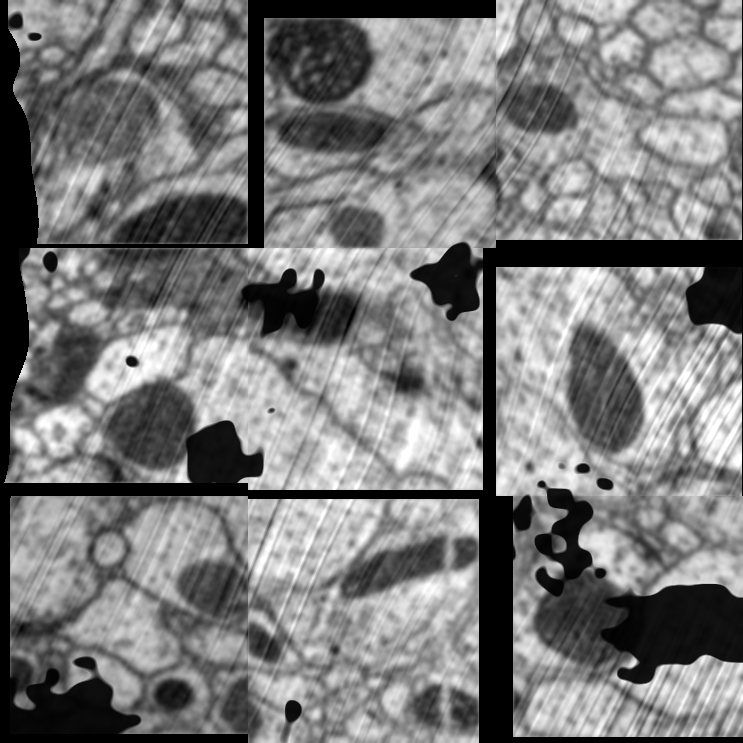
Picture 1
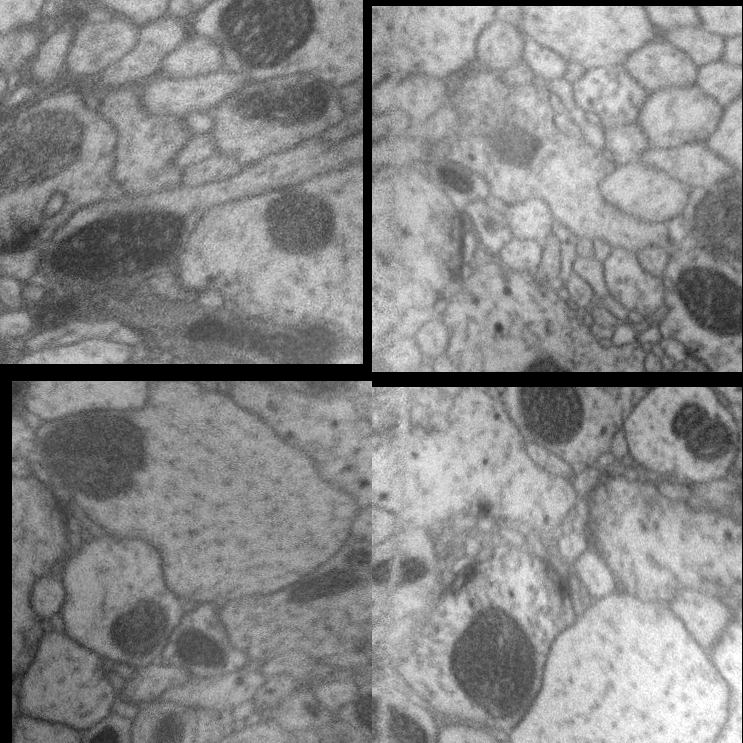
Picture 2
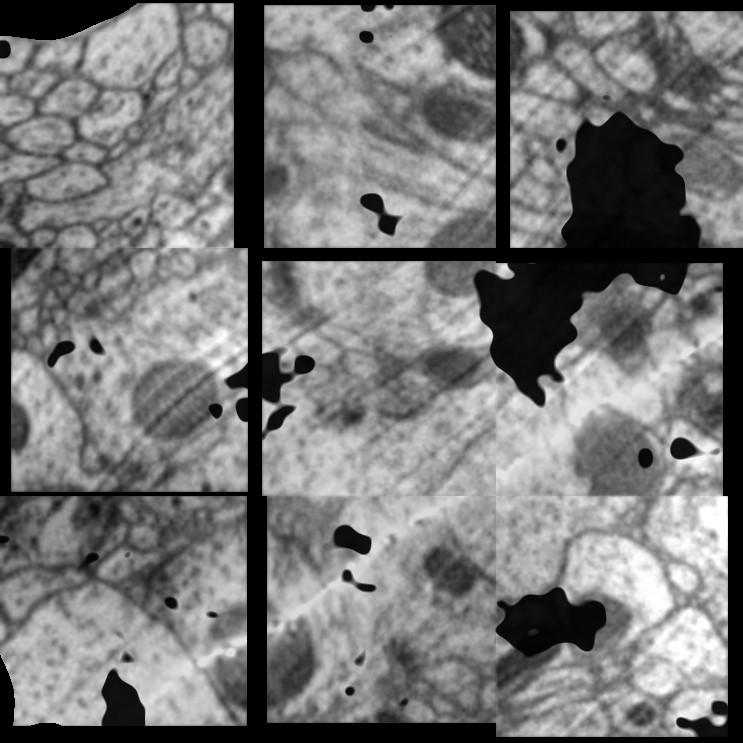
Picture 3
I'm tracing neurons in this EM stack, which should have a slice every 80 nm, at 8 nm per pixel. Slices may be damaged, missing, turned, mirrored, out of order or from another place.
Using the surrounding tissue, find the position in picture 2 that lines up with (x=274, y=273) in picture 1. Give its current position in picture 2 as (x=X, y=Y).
(x=235, y=297)

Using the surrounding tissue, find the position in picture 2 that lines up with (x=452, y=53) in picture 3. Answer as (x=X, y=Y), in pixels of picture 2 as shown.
(x=308, y=44)

